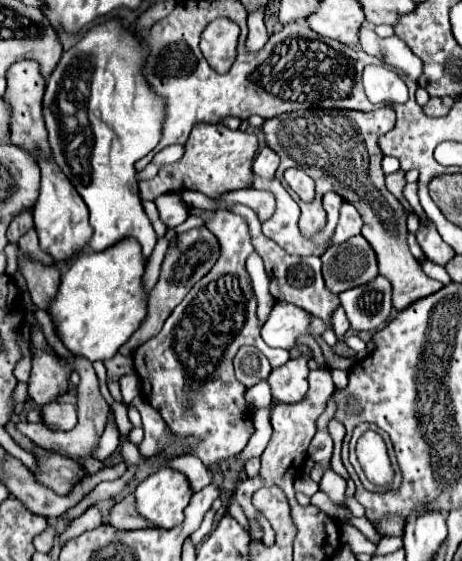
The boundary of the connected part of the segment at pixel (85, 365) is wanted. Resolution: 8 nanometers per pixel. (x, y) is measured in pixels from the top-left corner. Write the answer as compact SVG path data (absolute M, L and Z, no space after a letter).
M75 356L75 370L81 376L81 382L77 386L77 392L79 392L79 422L77 422L77 426L73 430L69 430L69 432L53 432L47 426L43 426L41 422L39 424L19 422L17 428L27 438L31 438L37 446L41 446L45 450L63 450L63 452L67 452L71 456L91 456L91 450L97 446L97 440L99 440L99 436L105 430L107 414L109 414L109 404L105 402L105 398L99 392L99 382L97 382L97 376L95 376L95 370L93 370L91 362L87 358Z

